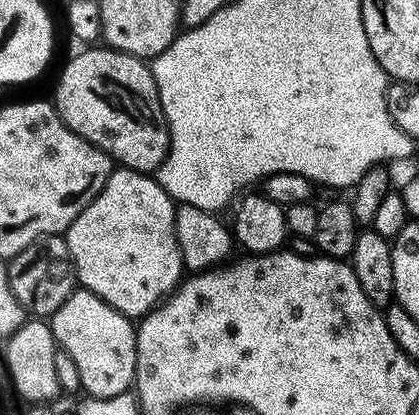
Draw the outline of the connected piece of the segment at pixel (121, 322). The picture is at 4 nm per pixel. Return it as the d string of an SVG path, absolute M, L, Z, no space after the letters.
M77 289L50 317L52 335L58 347L74 359L82 388L91 398L118 397L133 390L136 382L136 327L129 316L122 314L92 291Z

